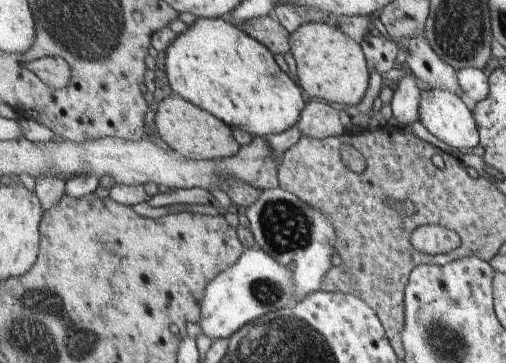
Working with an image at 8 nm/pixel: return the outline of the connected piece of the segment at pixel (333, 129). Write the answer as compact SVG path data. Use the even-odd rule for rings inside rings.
M316 100L307 104L298 124L304 135L325 139L343 135L350 130L350 116L336 110L327 101Z

